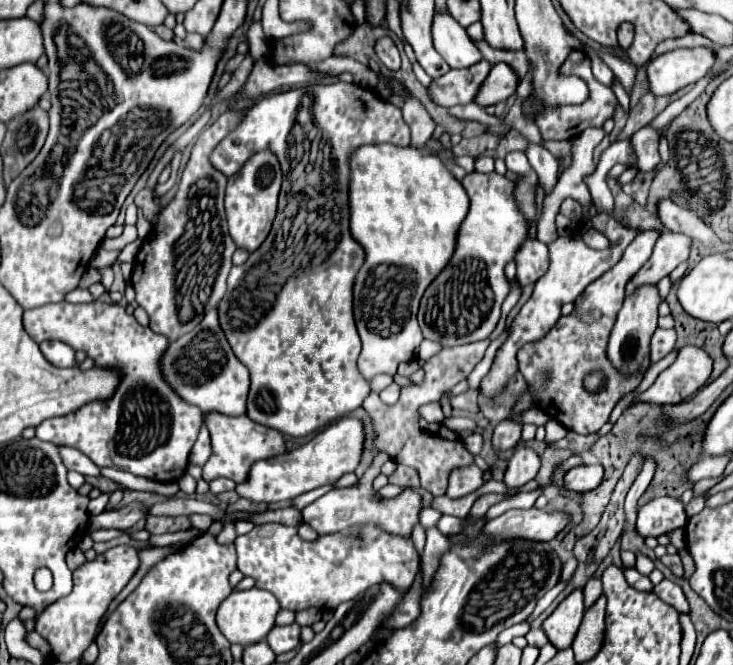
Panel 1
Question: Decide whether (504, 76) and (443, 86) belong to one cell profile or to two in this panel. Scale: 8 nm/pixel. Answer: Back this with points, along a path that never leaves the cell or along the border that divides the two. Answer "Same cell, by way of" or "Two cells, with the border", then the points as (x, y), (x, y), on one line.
Two cells, with the border (474, 102), (478, 89), (482, 86), (484, 79), (489, 75), (490, 69), (493, 66)

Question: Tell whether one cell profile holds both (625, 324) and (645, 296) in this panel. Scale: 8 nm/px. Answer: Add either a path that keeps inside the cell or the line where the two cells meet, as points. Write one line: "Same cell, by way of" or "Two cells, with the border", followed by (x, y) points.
Same cell, by way of (636, 312)

